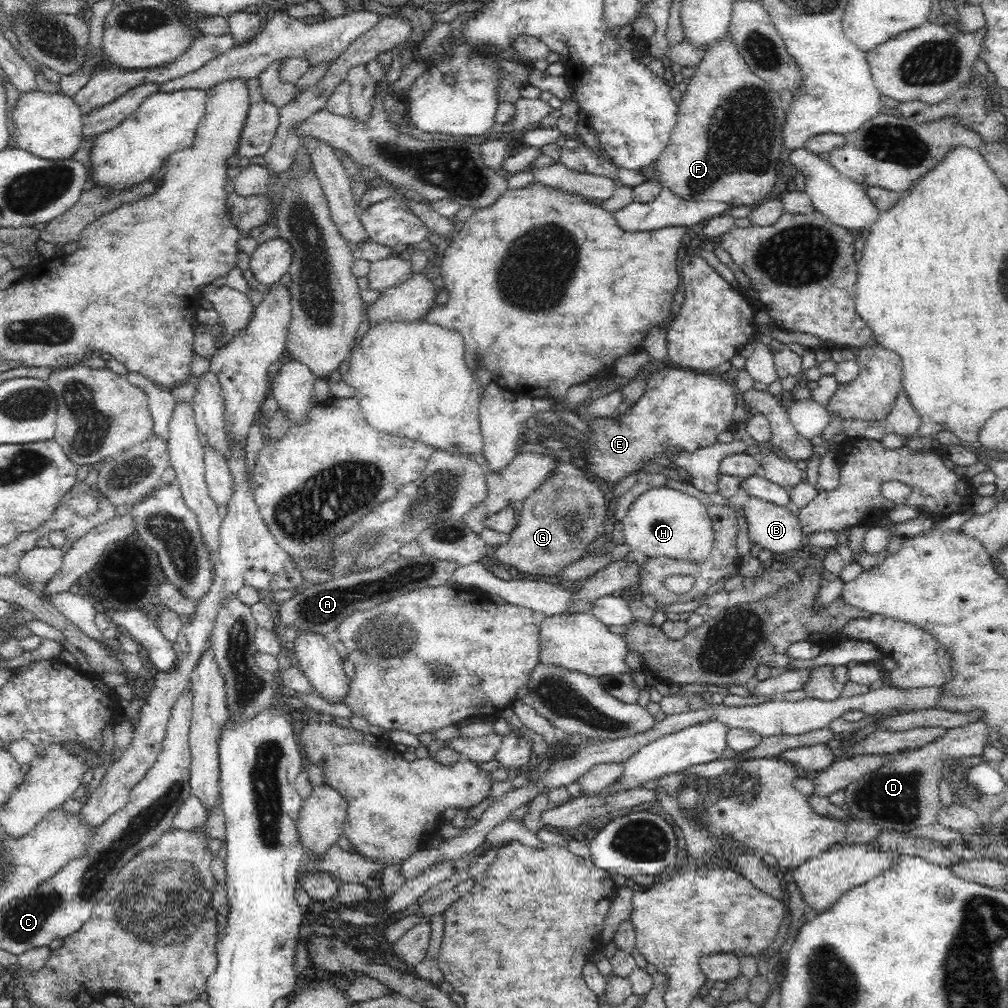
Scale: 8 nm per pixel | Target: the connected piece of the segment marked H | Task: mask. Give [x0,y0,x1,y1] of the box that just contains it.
[623,487,714,564]

